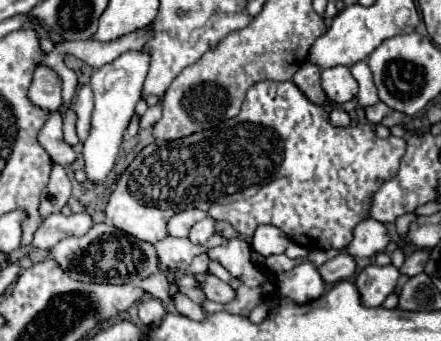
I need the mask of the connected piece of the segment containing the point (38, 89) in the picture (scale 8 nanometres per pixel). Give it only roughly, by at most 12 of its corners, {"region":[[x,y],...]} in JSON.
{"region":[[38,66],[28,98],[44,108],[62,104],[62,80]]}

